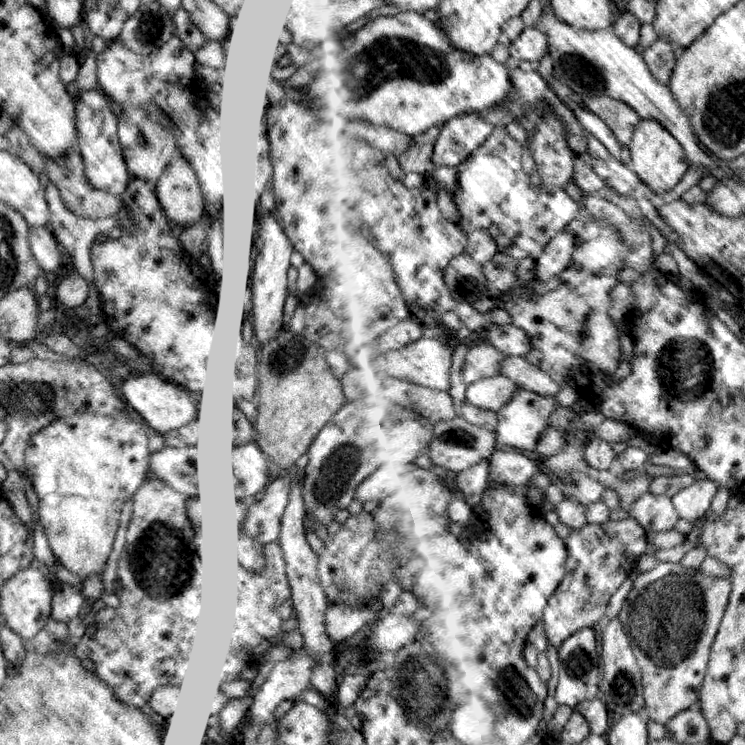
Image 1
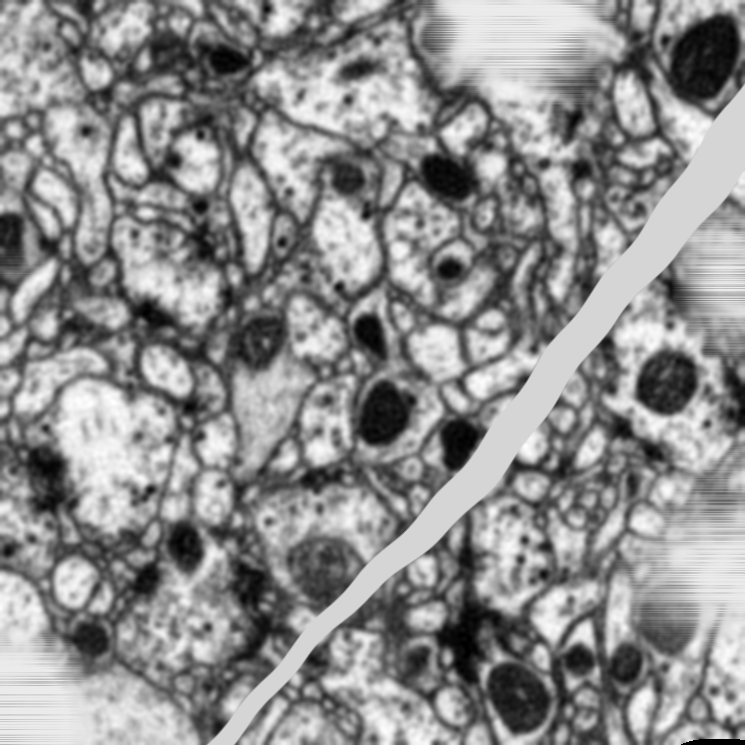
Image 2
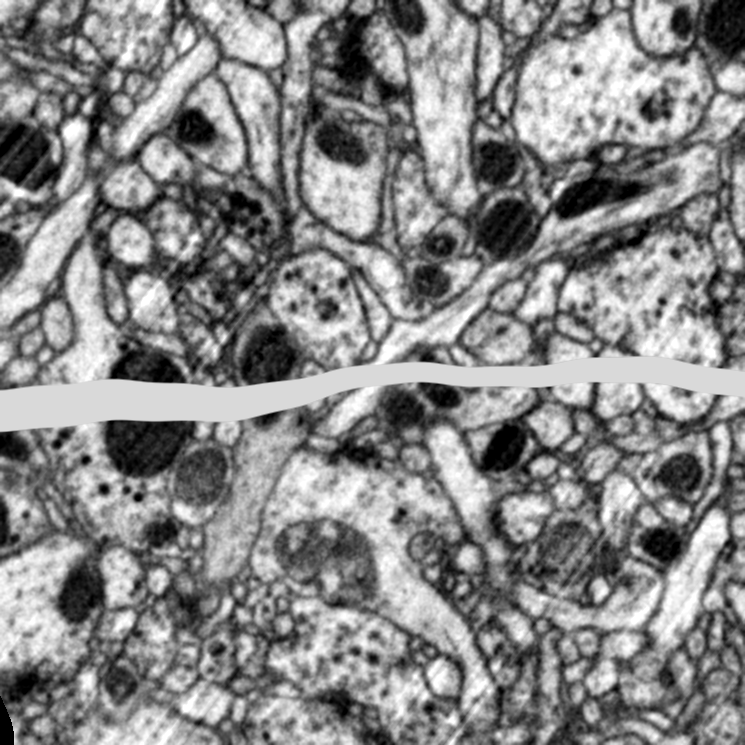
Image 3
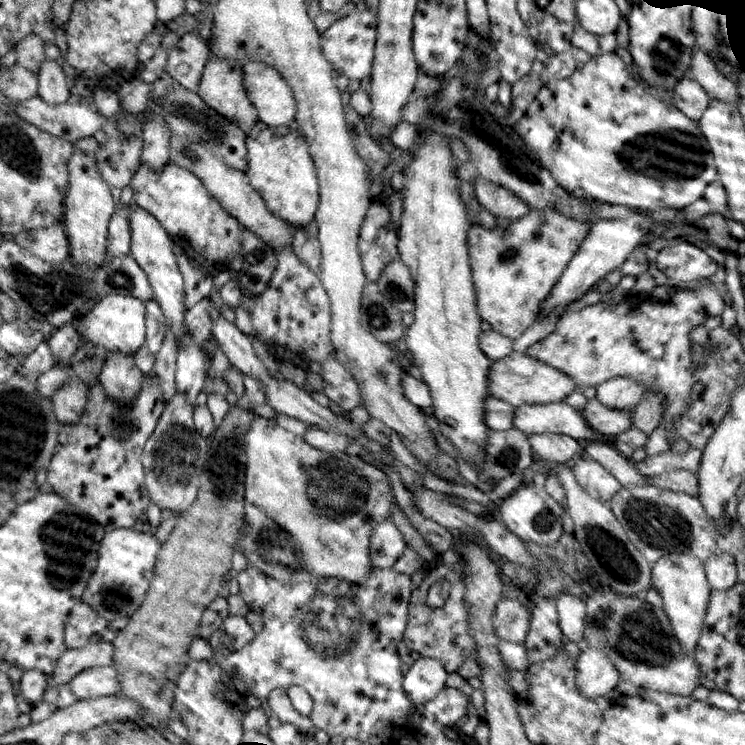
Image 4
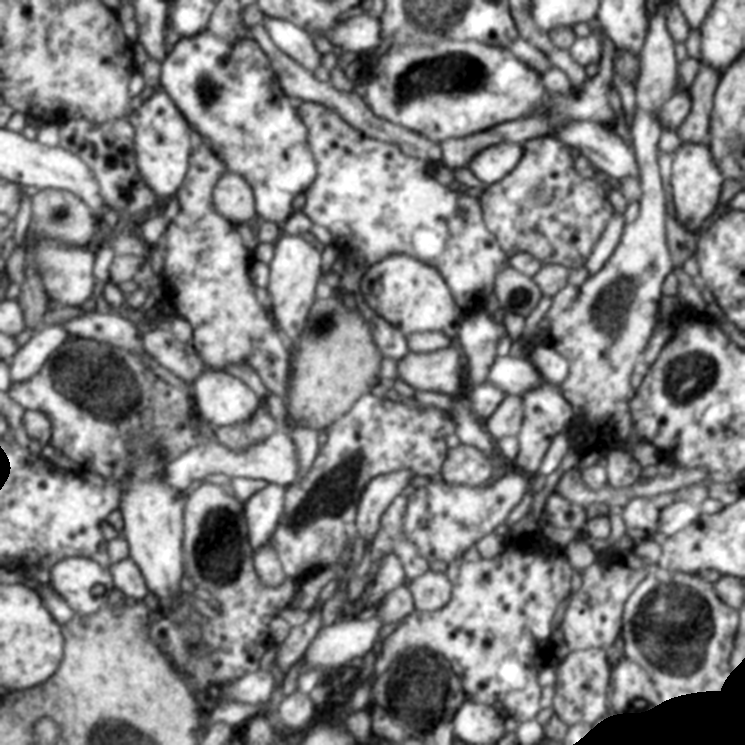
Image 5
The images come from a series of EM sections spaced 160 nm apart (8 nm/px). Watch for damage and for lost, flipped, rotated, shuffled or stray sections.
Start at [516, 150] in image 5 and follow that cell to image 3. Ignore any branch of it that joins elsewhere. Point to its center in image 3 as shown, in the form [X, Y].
[490, 57]

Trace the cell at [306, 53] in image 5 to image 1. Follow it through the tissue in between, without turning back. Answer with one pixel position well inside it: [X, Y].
[206, 14]

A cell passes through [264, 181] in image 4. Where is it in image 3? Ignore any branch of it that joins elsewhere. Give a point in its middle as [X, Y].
[340, 170]

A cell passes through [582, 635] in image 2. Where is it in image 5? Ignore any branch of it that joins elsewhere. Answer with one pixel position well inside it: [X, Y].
[581, 679]

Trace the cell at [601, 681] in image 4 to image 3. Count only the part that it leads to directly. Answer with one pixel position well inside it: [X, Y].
[604, 675]

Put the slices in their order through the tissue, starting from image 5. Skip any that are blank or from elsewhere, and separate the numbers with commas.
5, 1, 2, 3, 4

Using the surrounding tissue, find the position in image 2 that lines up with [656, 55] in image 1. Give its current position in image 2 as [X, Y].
[635, 20]

